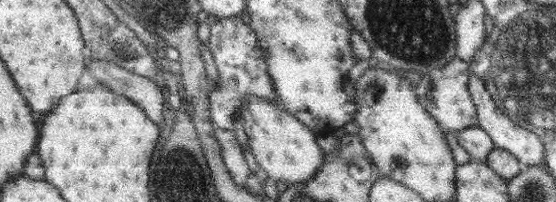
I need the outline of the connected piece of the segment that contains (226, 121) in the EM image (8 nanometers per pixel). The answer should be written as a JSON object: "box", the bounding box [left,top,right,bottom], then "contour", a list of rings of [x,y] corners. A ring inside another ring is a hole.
{"box":[209,17,284,130],"contour":[[[246,17],[220,18],[211,25],[209,45],[219,69],[219,85],[211,92],[211,117],[219,128],[232,130],[237,117],[244,112],[246,95],[257,94],[284,108],[281,96],[276,90],[273,76],[270,75],[268,57],[260,48],[260,38],[248,23]]]}

